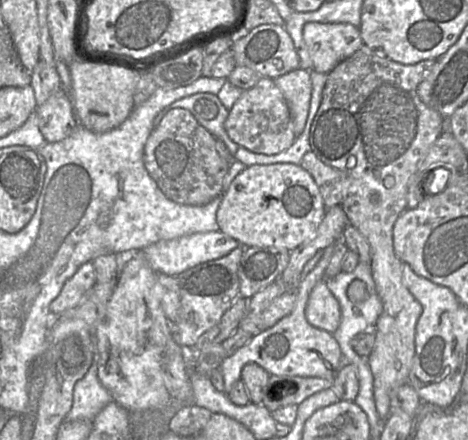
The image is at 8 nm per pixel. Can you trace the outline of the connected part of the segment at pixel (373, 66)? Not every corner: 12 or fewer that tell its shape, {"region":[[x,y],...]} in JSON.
{"region":[[363,44],[327,73],[311,151],[346,173],[383,310],[376,409],[408,384],[421,304],[393,228],[443,133],[436,61]]}

